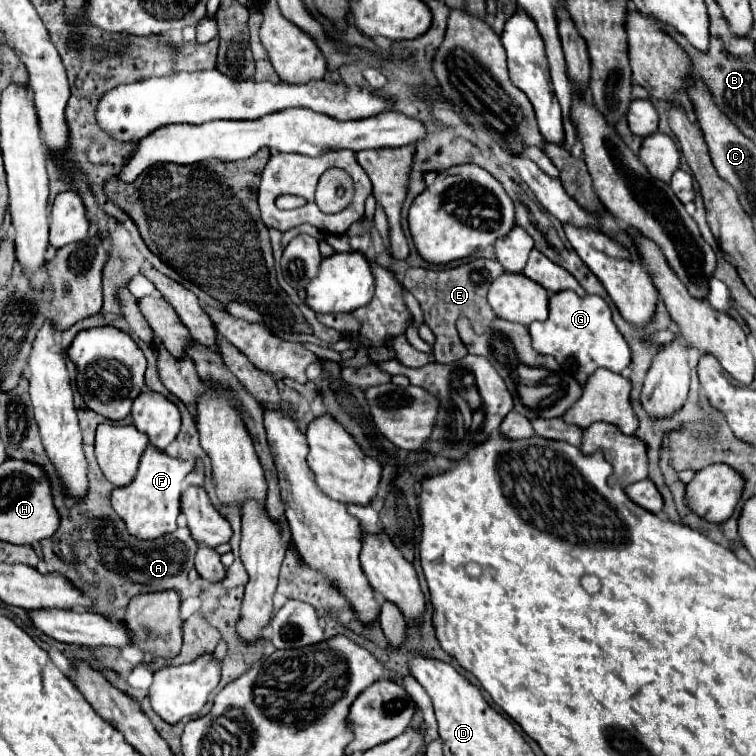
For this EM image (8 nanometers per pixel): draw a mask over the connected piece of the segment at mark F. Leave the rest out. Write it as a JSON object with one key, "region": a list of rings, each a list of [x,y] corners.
{"region":[[[151,444],[145,448],[133,482],[129,486],[115,488],[111,496],[115,512],[125,520],[127,530],[131,530],[133,536],[143,540],[153,540],[177,528],[177,516],[181,512],[181,494],[185,490],[183,480],[193,468],[195,460],[173,458]]]}

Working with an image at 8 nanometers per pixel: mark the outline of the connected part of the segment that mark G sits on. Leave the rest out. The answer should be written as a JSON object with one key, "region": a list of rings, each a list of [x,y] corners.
{"region":[[[573,290],[555,292],[549,298],[549,318],[545,322],[529,324],[533,348],[539,354],[551,354],[561,368],[571,374],[581,386],[597,368],[623,372],[631,362],[631,352],[621,332],[617,330],[607,302],[597,294],[579,298]]]}

